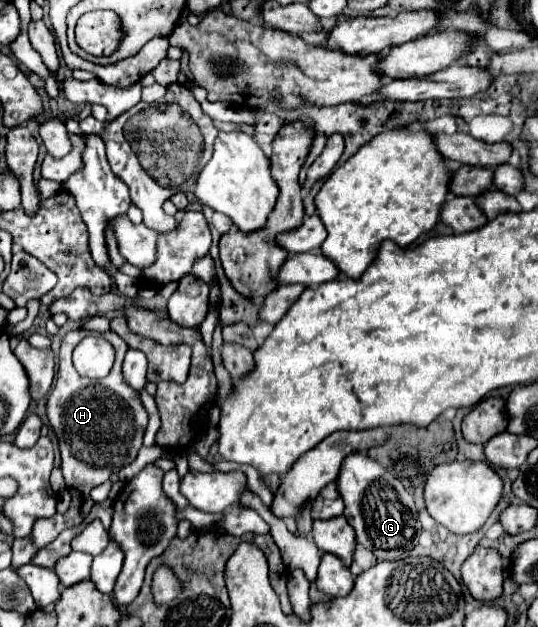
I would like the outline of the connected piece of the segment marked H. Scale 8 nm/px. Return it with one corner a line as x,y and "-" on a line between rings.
77,329
63,337
59,351
59,375
47,401
47,415
55,435
59,437
61,471
65,483
89,485
89,489
93,489
95,485
105,483
111,473
119,473
125,463
135,461
143,443
147,413
141,405
139,393
131,389
123,379
121,363
129,347
115,332
105,333
105,337
115,347
115,365
105,379
87,379
75,371
71,353
75,345
90,334
91,331

